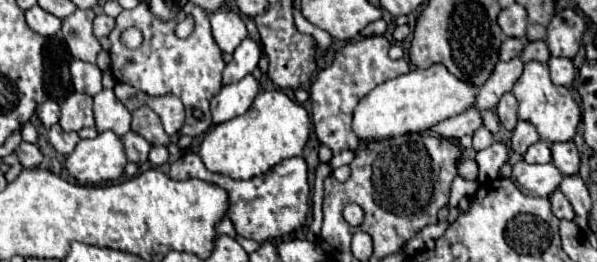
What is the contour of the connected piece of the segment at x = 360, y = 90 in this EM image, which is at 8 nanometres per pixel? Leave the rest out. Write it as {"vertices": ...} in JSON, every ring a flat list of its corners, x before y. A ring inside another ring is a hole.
{"vertices":[[366,37,360,41,352,41,352,43,344,45,336,53,330,67,320,71,318,77,314,79,314,83,310,87,314,131,316,131,316,137,320,139,320,143,324,143,332,149,332,155,340,155,340,151,344,151,344,149,352,149,352,151,358,149,360,141,356,139,356,135,350,127,352,111,354,111,356,103,364,95,368,95,376,85,410,71,408,63,404,59,392,61,388,57,388,47,390,47,390,41,386,41,384,37]]}

